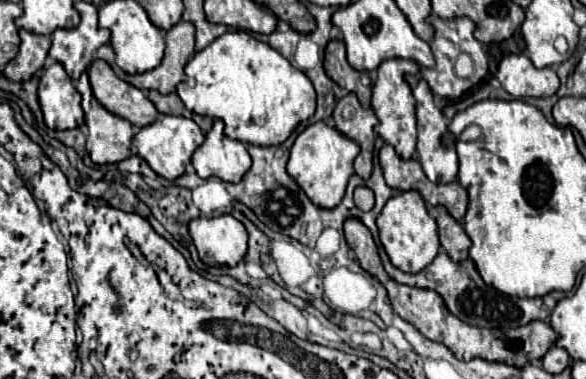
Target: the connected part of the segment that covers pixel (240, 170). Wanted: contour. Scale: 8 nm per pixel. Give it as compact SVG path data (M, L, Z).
M215 119L201 147L193 153L193 167L201 179L219 177L227 183L239 183L251 167L251 157L243 143L223 133L223 121Z

